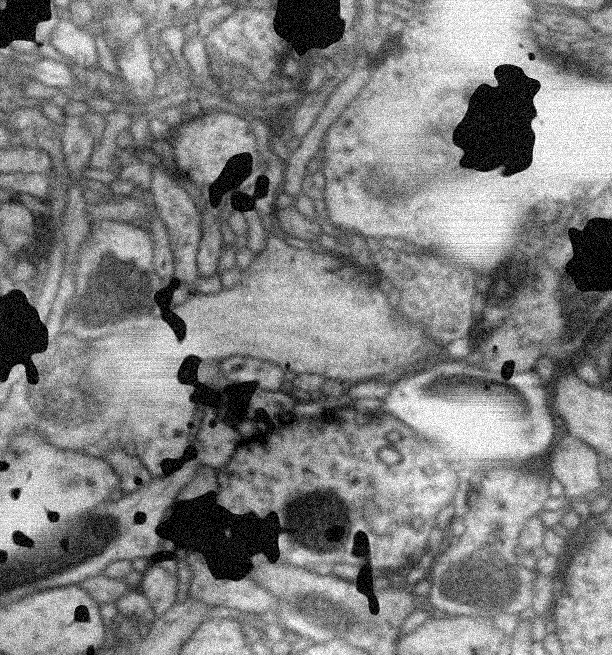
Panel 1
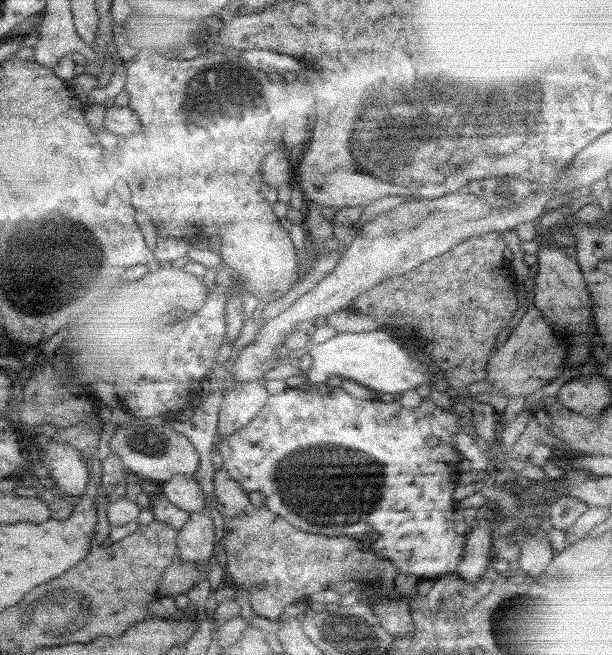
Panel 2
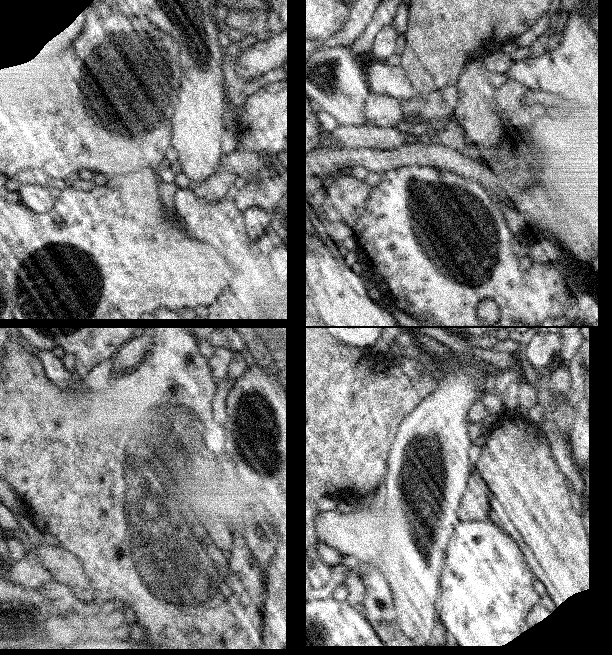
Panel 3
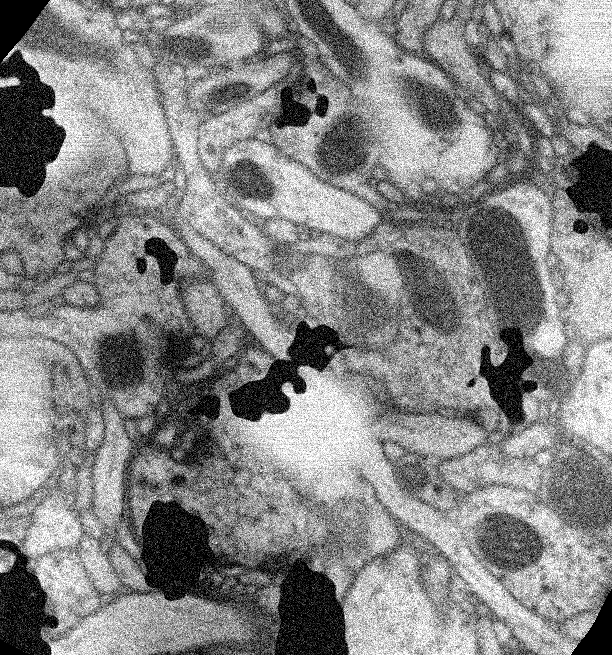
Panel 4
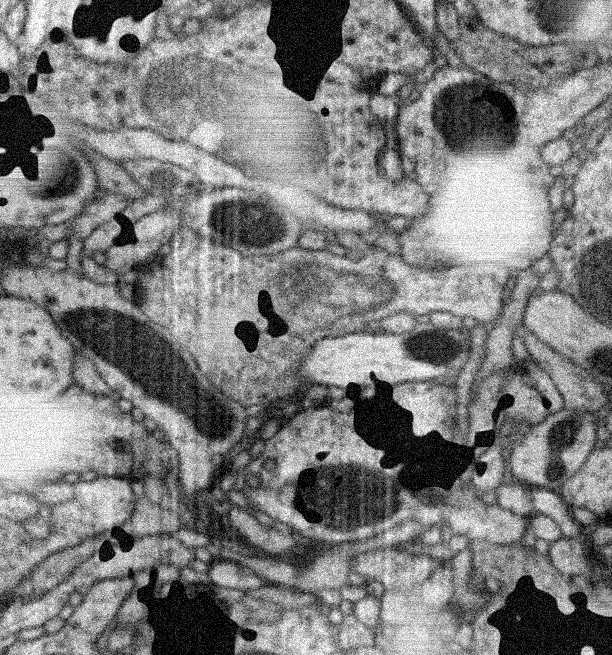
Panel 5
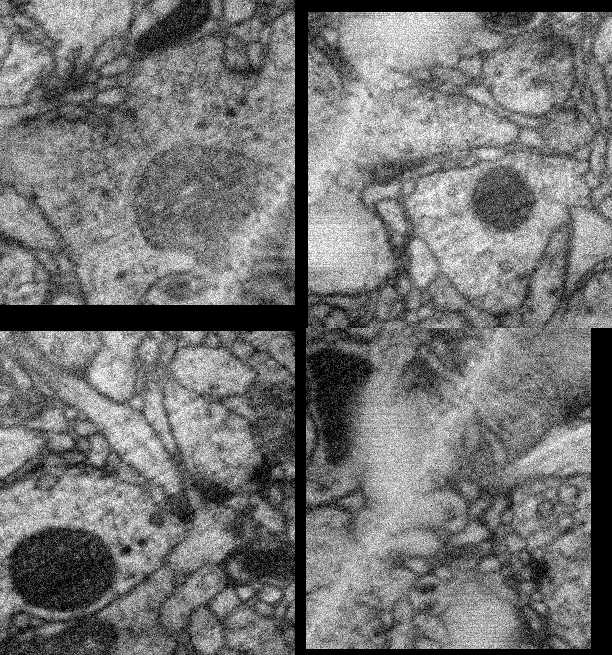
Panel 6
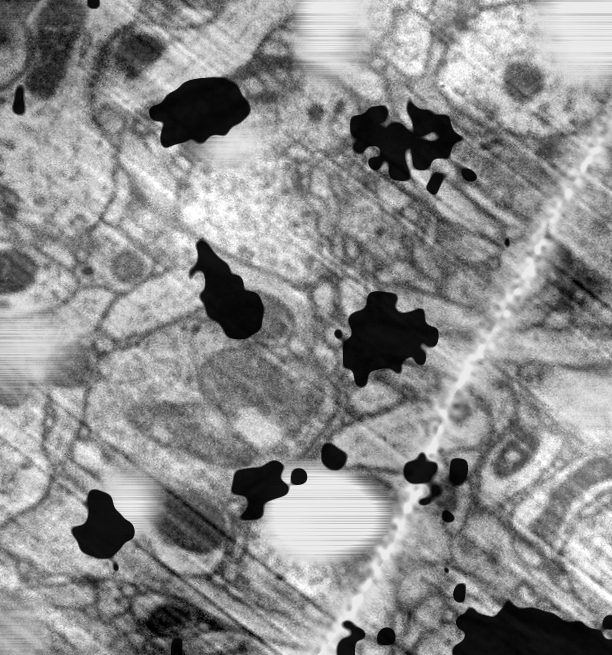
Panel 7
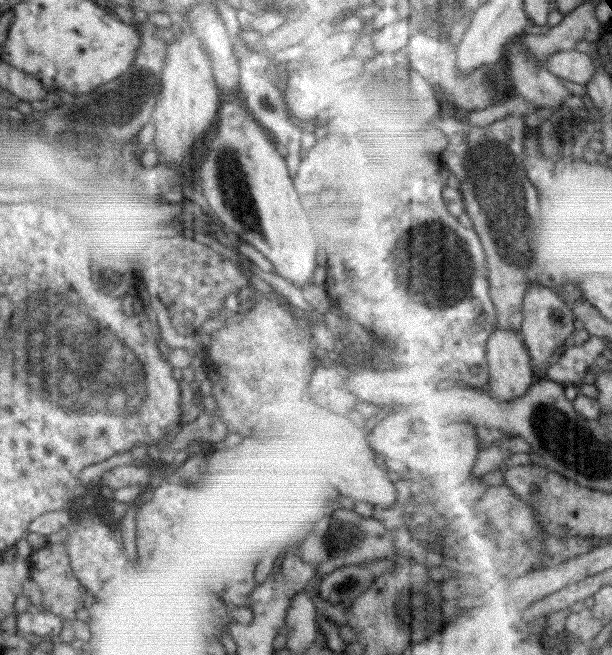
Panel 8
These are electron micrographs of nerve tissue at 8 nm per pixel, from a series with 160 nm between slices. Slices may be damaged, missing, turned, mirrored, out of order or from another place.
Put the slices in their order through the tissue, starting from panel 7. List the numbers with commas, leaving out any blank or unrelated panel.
7, 4, 5, 3, 2, 6, 8, 1

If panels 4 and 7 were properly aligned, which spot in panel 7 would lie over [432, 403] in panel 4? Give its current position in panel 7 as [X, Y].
[145, 346]

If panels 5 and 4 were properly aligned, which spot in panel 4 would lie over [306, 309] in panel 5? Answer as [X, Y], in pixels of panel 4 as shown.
[365, 289]

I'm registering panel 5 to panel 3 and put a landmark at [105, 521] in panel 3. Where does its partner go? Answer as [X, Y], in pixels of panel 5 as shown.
[252, 49]

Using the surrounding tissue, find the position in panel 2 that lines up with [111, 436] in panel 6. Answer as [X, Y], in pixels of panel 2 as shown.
[282, 351]

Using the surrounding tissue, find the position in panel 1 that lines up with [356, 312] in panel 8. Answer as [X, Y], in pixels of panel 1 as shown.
[298, 424]

